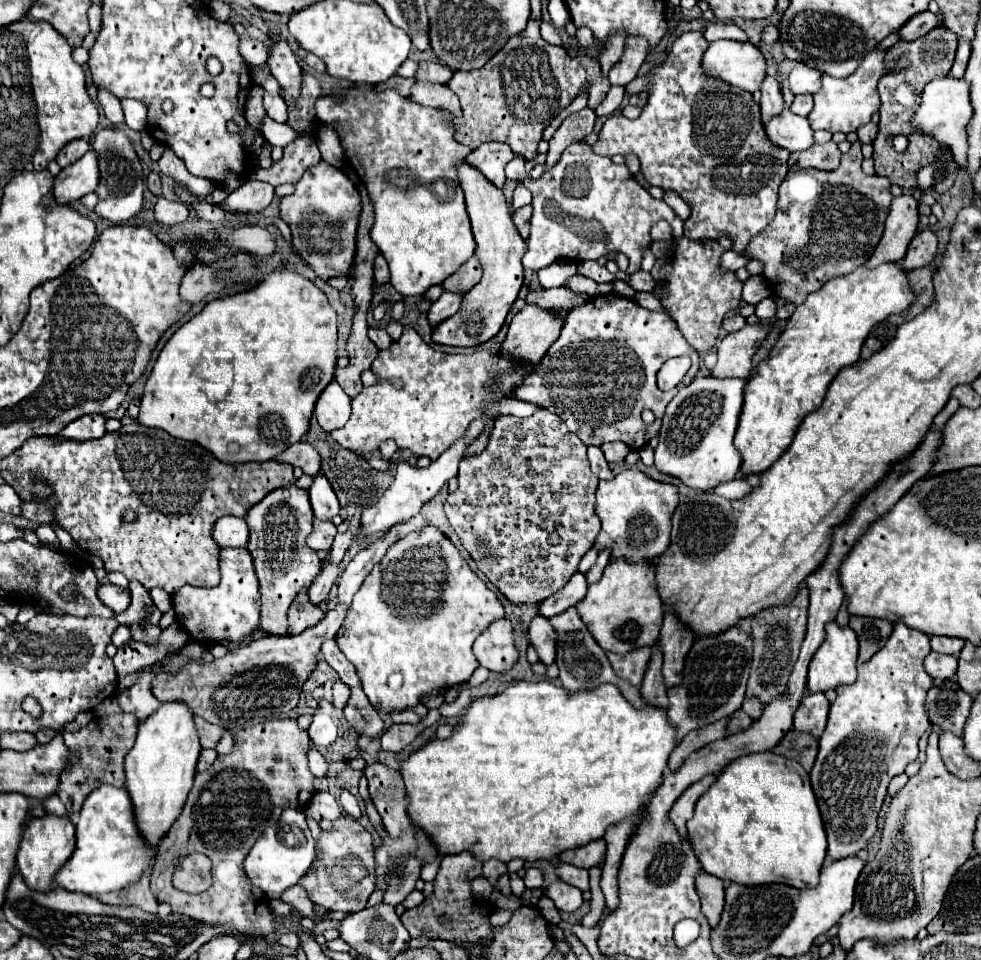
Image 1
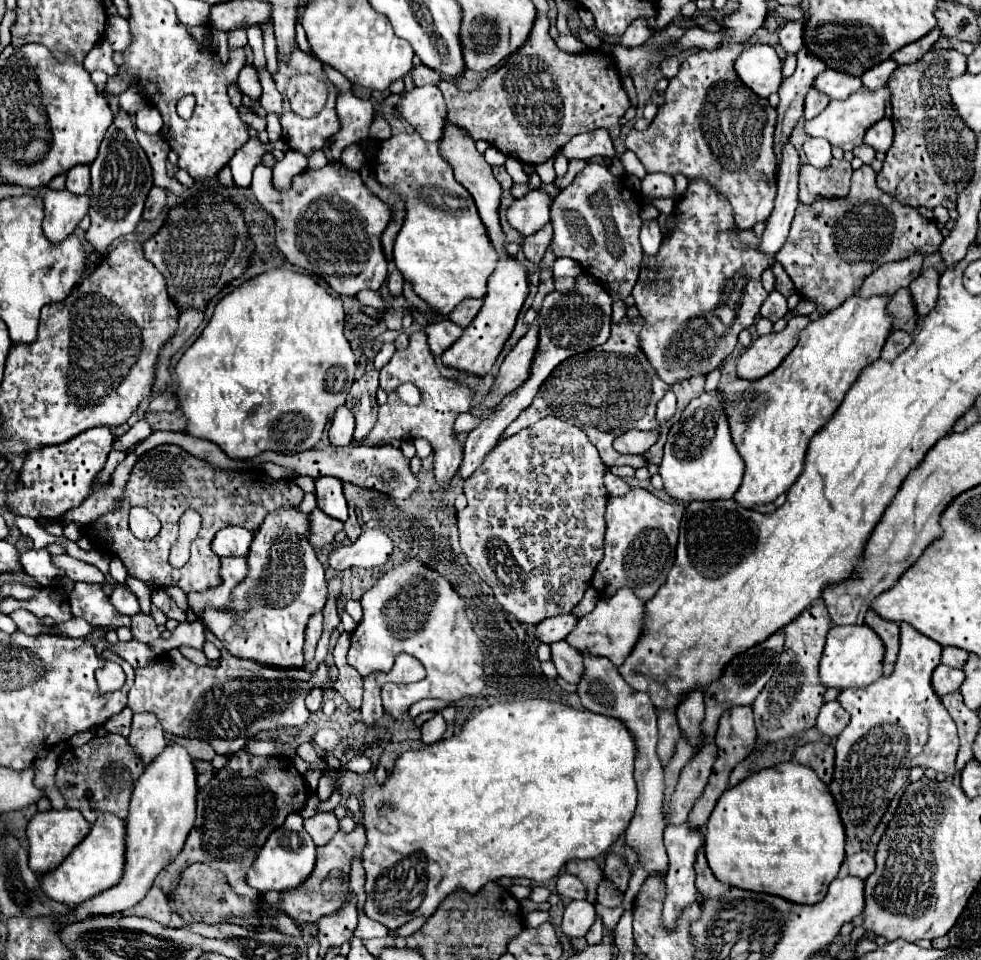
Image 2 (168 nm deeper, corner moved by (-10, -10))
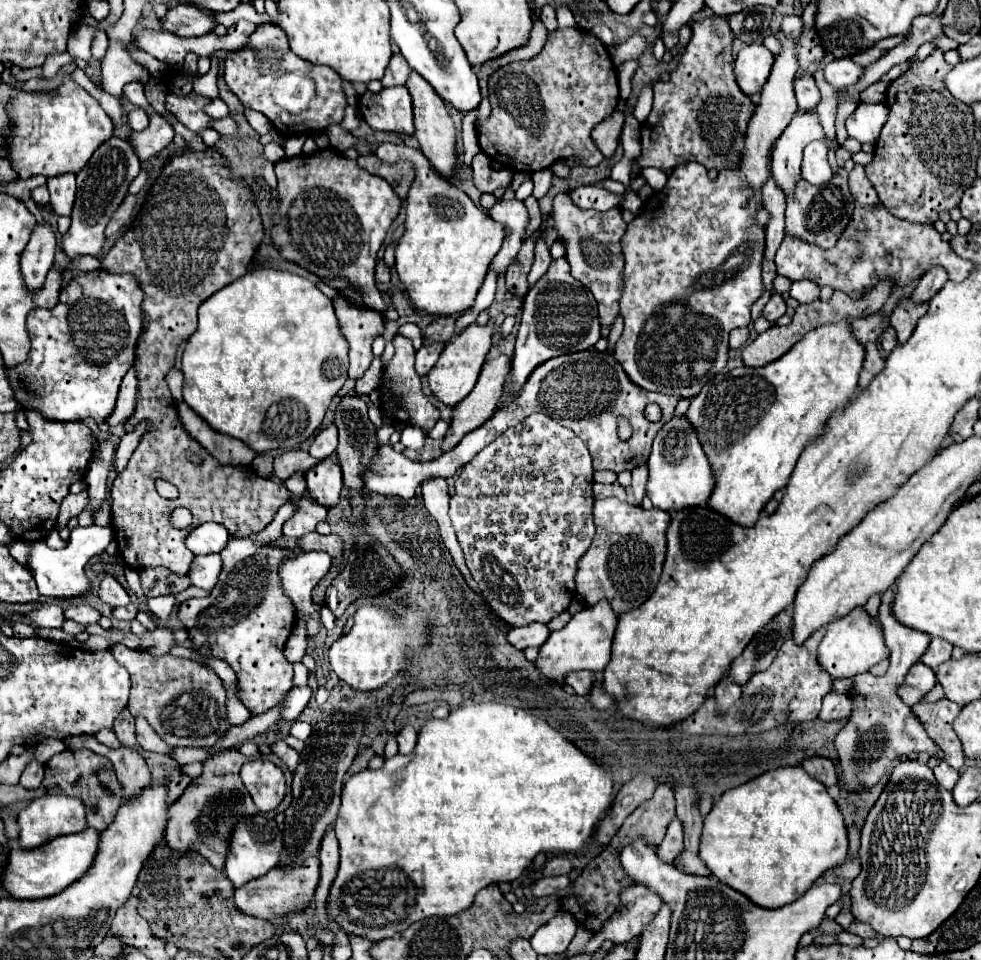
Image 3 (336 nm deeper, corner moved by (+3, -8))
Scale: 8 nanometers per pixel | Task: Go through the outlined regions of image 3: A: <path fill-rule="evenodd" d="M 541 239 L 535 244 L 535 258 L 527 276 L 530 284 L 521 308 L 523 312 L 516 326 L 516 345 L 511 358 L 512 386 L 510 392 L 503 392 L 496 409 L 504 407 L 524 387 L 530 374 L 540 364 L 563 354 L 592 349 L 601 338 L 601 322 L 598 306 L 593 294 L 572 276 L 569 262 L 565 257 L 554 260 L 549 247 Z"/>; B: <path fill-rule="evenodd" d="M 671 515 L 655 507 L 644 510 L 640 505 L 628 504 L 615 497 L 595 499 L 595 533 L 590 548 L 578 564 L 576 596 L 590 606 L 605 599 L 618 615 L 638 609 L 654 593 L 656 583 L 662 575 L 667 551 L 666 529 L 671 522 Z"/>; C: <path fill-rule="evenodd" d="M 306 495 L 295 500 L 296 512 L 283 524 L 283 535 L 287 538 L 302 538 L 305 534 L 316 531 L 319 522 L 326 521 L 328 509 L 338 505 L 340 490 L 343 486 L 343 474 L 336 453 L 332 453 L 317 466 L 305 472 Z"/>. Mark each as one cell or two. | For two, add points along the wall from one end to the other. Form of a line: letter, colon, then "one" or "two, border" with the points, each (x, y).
A: two, border (553, 259), (545, 273), (530, 284)
B: one
C: two, border (306, 493), (316, 502), (327, 509)

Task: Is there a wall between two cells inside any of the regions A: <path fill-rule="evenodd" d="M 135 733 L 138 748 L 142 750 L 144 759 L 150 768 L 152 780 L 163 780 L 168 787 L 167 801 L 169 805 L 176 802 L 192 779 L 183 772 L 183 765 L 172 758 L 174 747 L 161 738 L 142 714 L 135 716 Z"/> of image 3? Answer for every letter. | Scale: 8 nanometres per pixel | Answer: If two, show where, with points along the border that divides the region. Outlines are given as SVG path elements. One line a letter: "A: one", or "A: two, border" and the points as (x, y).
A: two, border (142, 751), (147, 750), (170, 755)

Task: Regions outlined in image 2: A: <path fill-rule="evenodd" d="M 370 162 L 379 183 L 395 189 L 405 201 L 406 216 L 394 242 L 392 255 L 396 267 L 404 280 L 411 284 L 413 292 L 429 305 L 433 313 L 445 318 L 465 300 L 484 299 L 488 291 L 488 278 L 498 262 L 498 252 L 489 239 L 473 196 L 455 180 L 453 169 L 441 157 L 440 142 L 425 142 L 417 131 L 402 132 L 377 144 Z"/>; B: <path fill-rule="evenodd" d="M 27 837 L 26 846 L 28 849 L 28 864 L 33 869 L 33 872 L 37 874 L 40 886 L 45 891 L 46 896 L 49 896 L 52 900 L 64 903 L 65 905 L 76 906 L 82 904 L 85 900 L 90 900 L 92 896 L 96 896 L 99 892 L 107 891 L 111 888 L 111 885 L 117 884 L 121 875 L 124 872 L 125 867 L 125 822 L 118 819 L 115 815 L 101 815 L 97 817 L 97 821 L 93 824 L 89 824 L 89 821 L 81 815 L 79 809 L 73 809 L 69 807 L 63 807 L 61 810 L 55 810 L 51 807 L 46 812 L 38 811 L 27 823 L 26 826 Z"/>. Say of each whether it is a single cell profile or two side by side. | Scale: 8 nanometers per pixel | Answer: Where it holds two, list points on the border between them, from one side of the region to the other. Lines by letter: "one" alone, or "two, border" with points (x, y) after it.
A: one
B: two, border (92, 824), (84, 838), (65, 856), (59, 865), (38, 877)

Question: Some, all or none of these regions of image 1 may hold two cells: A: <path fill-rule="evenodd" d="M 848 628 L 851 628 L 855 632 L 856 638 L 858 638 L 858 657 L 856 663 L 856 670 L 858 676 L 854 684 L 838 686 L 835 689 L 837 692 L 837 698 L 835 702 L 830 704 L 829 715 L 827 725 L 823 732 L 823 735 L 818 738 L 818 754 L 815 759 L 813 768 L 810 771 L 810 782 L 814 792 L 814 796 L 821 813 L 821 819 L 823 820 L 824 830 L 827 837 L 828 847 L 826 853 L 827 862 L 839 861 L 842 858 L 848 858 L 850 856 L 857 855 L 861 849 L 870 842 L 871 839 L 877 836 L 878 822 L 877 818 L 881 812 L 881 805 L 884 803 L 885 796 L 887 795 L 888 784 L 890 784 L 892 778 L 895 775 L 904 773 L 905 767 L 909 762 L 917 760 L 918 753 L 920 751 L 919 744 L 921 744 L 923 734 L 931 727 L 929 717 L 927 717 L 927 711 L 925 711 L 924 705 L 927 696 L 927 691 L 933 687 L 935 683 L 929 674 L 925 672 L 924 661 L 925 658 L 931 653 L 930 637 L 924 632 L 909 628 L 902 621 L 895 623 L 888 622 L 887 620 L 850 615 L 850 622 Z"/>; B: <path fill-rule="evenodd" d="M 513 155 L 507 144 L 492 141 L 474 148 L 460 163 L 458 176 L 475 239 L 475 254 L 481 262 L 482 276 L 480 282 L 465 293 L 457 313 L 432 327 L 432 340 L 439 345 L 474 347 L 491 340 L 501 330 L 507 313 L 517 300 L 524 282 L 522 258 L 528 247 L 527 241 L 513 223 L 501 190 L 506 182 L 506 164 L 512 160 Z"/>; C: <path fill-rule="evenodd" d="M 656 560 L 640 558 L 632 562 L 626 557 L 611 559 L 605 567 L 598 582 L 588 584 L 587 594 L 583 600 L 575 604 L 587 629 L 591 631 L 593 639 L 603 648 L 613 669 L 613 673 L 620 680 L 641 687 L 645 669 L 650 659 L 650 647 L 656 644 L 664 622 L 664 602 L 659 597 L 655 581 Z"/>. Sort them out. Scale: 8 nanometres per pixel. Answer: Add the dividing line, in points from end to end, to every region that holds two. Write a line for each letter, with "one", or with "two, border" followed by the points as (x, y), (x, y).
A: two, border (894, 625), (886, 642), (868, 659), (856, 665)
B: two, border (463, 161), (475, 168), (500, 189)
C: two, border (649, 647), (632, 649), (621, 654), (612, 651), (606, 653)

